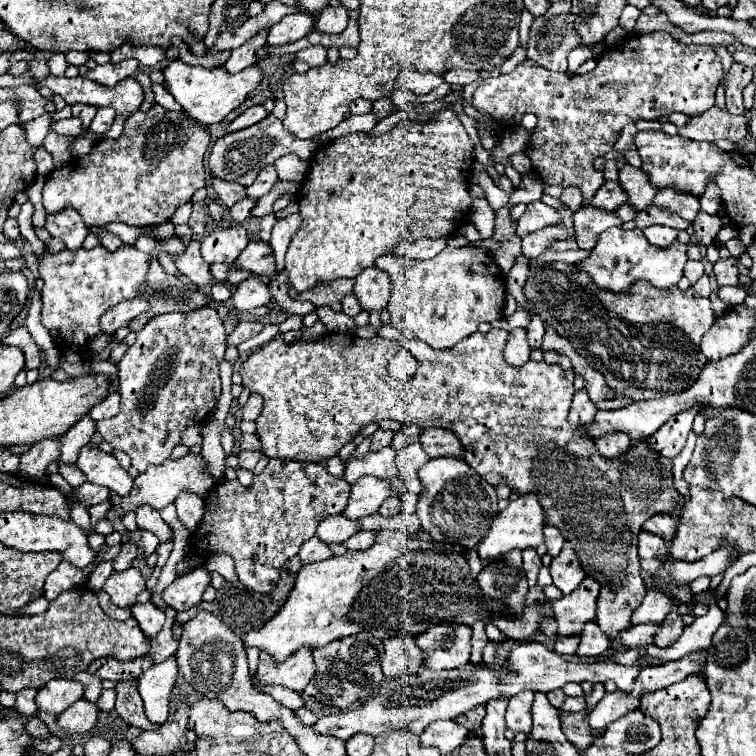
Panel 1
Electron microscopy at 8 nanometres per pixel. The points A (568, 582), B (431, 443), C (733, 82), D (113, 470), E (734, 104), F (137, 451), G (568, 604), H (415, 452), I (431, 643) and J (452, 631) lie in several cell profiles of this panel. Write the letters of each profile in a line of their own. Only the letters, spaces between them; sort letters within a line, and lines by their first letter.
A
B
C E
D
F
G
H
I J

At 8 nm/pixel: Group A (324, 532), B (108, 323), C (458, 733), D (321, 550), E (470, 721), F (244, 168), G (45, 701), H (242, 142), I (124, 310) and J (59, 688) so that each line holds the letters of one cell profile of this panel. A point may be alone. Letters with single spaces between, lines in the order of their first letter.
A
B I
C
D
E
F H
G J

